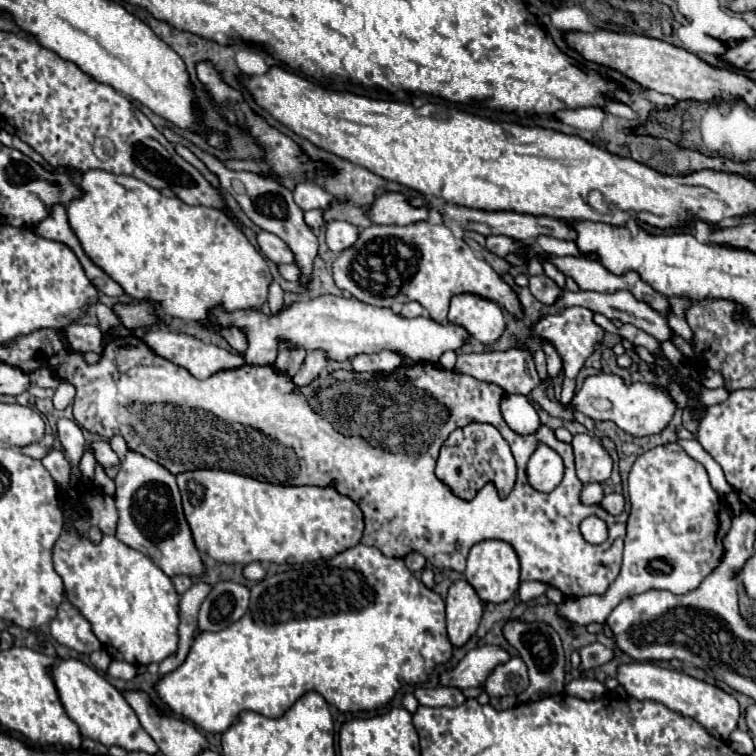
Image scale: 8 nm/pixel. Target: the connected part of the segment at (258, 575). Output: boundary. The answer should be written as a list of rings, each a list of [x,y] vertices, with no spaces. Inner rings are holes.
[[[250,563],[250,565],[244,567],[244,575],[250,581],[260,581],[266,575],[266,569],[264,569],[262,563]]]

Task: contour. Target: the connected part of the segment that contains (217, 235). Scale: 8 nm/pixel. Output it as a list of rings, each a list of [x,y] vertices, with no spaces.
[[[100,169],[86,171],[78,185],[82,197],[66,205],[68,223],[86,257],[120,283],[132,299],[152,299],[166,315],[202,325],[208,325],[208,309],[214,305],[222,305],[226,311],[236,311],[248,307],[260,309],[266,303],[268,285],[272,283],[268,265],[224,211],[186,205],[178,197],[164,197],[144,181]]]

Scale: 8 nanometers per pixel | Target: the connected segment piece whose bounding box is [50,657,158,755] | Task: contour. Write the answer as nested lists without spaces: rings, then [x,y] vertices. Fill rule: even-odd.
[[[58,659],[50,667],[50,675],[54,679],[54,685],[58,689],[60,701],[68,713],[68,717],[80,727],[80,733],[84,737],[90,737],[94,741],[100,741],[102,745],[118,745],[126,751],[144,751],[150,755],[158,753],[158,745],[154,739],[142,729],[134,709],[124,701],[122,693],[108,683],[106,677],[102,677],[94,667],[78,661],[78,659]]]

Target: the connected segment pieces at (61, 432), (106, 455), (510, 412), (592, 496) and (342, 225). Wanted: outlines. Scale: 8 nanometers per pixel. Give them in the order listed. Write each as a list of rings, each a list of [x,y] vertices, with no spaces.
[[[60,419],[58,421],[58,439],[60,439],[62,447],[64,447],[66,459],[72,465],[78,465],[80,457],[84,453],[84,445],[86,445],[80,427],[74,421],[70,421],[70,419]]]
[[[98,441],[98,443],[92,443],[90,447],[94,449],[96,461],[98,461],[104,469],[108,469],[108,467],[116,467],[116,465],[120,463],[120,459],[118,459],[118,455],[112,451],[110,443],[106,443],[106,441]]]
[[[504,395],[500,409],[506,425],[518,435],[532,435],[542,425],[536,409],[524,395]]]
[[[586,485],[580,493],[580,501],[584,501],[584,505],[598,505],[602,497],[604,497],[602,485]]]
[[[330,221],[326,223],[326,245],[330,251],[340,253],[348,247],[352,247],[358,239],[358,229],[356,225],[348,221]]]

